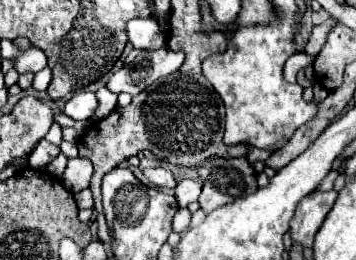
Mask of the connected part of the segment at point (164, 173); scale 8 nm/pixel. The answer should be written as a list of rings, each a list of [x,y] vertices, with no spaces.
[[[156,167],[156,169],[144,169],[144,177],[158,189],[174,189],[176,181],[170,169],[164,167]]]

